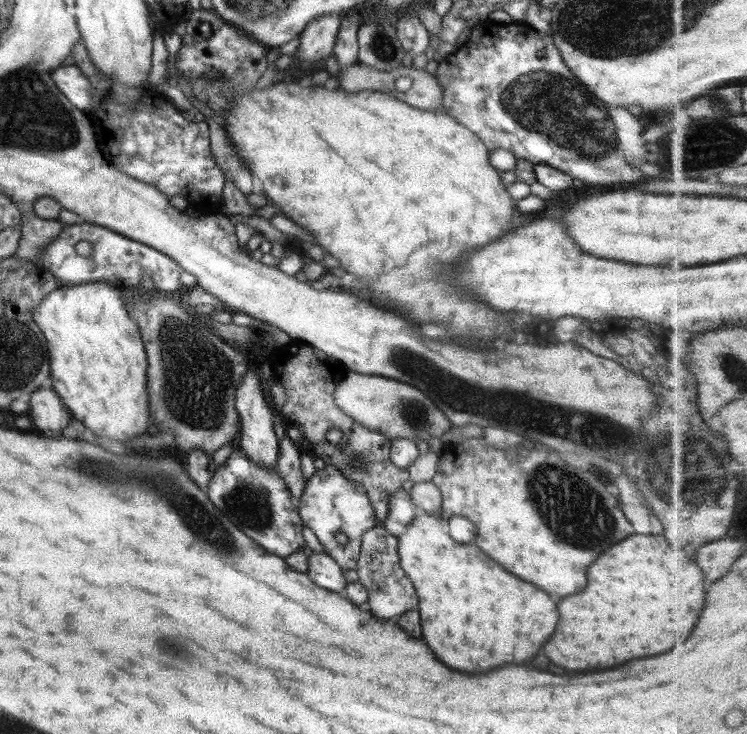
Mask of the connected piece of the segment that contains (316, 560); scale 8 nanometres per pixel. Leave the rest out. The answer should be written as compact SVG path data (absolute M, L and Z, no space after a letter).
M314 552L308 557L308 576L320 588L343 594L347 585L343 571L343 568L325 552Z

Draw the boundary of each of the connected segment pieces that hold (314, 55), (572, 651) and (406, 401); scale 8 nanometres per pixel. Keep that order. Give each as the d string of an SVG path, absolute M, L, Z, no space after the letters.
M328 14L306 25L299 38L300 44L296 59L302 62L326 60L333 52L341 20L341 16Z
M656 531L652 536L634 534L612 546L588 568L588 586L584 588L584 592L560 600L558 628L552 634L550 642L544 646L544 654L554 664L564 666L568 670L612 668L632 658L662 654L670 646L684 646L688 642L706 608L706 572L700 568L698 562L694 562L694 558L688 556L684 547L670 548L663 534L654 534Z
M345 370L333 396L338 408L360 424L360 427L380 432L388 436L390 441L394 438L408 438L412 442L424 440L428 443L432 438L440 438L452 426L433 399L430 400L420 389L398 379L362 375Z

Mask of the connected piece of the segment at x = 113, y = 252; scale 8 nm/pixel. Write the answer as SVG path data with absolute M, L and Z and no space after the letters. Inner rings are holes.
M89 222L65 225L62 232L42 250L40 254L40 266L52 273L60 285L78 286L88 282L108 282L112 286L123 290L123 288L137 287L140 280L148 276L154 282L157 292L176 292L182 286L180 274L182 267L170 256L150 248L138 241L122 236L117 232L108 230ZM86 241L92 245L92 256L84 258L80 256L74 246L78 242Z

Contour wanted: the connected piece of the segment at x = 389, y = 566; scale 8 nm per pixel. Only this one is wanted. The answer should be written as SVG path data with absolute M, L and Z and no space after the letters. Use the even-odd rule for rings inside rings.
M382 524L364 532L356 572L368 591L367 601L370 604L371 613L376 618L390 620L394 616L402 616L403 613L417 608L419 602L417 592L400 566L397 536L388 533Z

